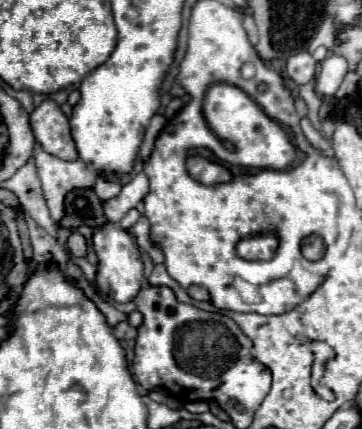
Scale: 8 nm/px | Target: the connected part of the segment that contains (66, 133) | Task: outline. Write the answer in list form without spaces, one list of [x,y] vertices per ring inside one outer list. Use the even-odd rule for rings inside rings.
[[[52,99],[42,101],[32,111],[30,125],[32,125],[36,141],[48,153],[52,153],[60,159],[66,159],[66,161],[78,159],[78,151],[74,147],[74,139],[72,139],[70,127],[68,127],[68,117],[62,113],[62,109]]]

